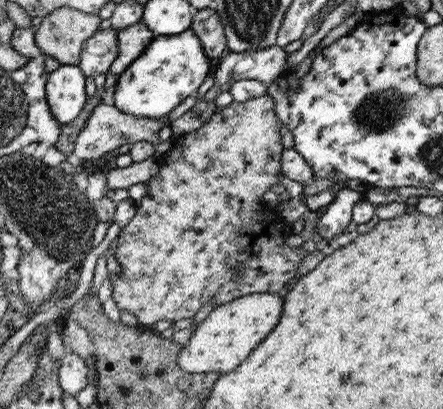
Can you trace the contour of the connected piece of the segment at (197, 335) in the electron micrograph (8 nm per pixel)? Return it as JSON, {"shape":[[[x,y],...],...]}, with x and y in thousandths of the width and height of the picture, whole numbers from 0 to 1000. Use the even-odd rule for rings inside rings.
{"shape":[[[628,716],[551,721],[481,753],[476,765],[438,802],[431,834],[413,844],[409,863],[400,868],[404,897],[418,910],[451,917],[472,910],[503,914],[524,910],[625,800],[634,765],[639,765],[639,733]]]}

